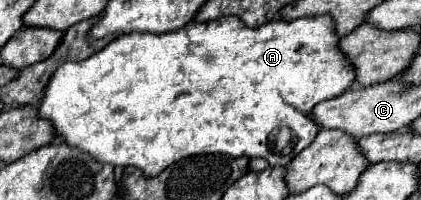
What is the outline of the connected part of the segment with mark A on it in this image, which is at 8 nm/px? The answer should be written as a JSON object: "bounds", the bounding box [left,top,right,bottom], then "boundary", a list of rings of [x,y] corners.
{"bounds":[38,17,354,177],"boundary":[[[222,17],[216,21],[186,25],[178,31],[168,31],[162,35],[152,33],[134,33],[112,39],[102,51],[86,61],[66,61],[56,69],[52,79],[44,89],[44,97],[38,105],[38,119],[48,119],[54,127],[56,139],[94,157],[98,163],[110,163],[114,167],[136,167],[144,177],[160,175],[168,165],[192,157],[192,155],[210,155],[222,153],[230,157],[264,157],[272,167],[286,167],[318,133],[318,127],[310,119],[310,111],[316,103],[332,99],[344,93],[354,83],[354,71],[348,65],[346,57],[338,51],[338,37],[334,35],[334,23],[330,17],[302,17],[294,21],[270,21],[256,29],[246,27],[238,17]]]}

